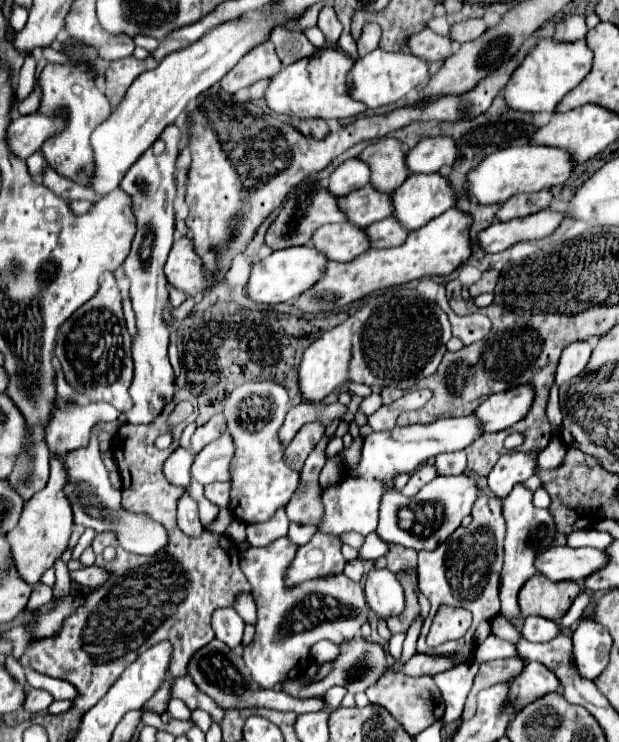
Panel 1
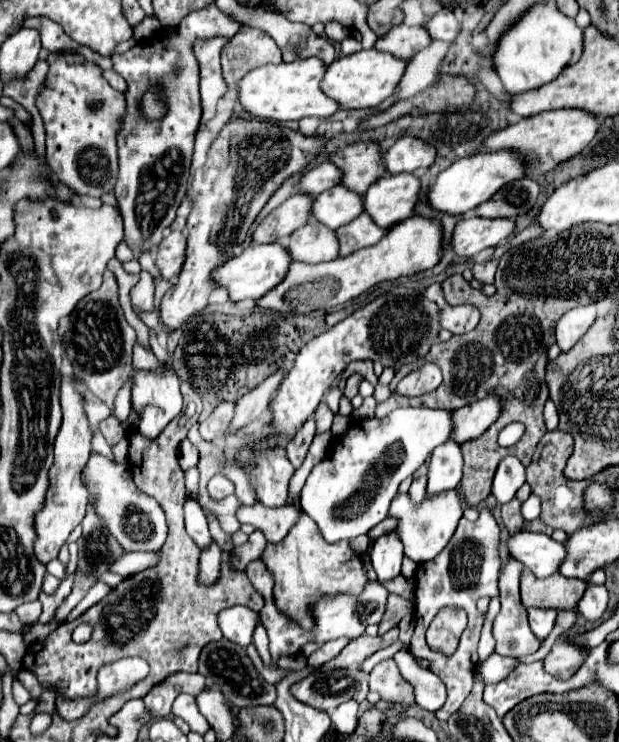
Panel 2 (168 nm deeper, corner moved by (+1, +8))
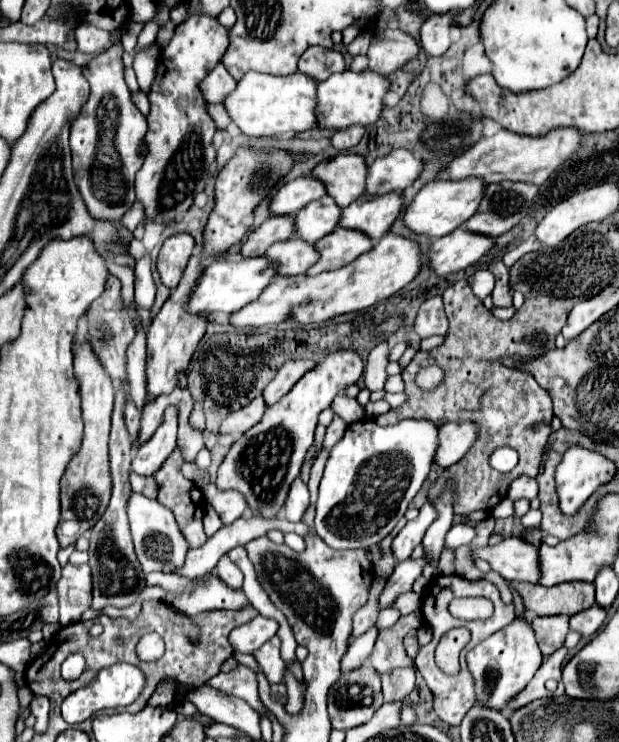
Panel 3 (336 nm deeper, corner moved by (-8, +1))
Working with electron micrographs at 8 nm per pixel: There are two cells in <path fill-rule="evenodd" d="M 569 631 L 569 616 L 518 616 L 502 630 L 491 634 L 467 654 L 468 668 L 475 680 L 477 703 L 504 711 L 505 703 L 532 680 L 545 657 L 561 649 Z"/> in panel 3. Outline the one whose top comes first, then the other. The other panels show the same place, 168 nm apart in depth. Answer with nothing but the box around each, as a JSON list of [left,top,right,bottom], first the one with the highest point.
[[467,614,545,711],[530,616,569,657]]

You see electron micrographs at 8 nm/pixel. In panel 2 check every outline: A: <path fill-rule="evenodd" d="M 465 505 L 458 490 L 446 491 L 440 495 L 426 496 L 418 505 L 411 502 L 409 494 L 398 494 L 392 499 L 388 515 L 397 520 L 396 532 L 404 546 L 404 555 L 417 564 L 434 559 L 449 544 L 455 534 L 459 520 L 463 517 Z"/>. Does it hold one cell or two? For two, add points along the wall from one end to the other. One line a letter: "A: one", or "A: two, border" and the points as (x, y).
A: one

